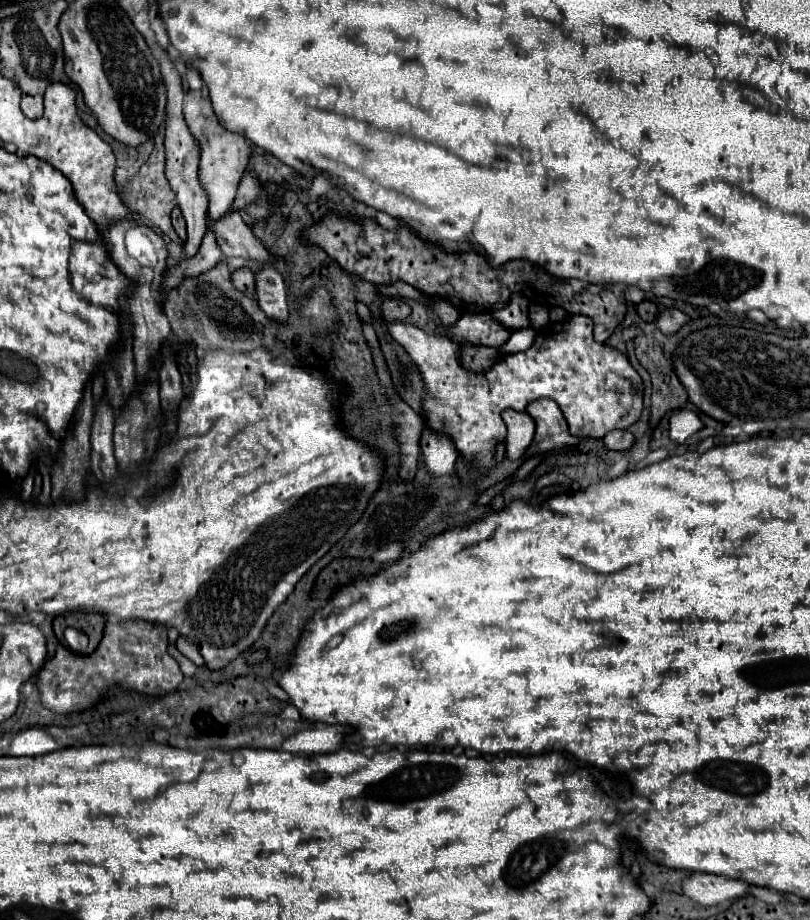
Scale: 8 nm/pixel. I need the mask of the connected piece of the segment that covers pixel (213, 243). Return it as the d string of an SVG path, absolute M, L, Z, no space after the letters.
M207 230L203 242L201 242L201 250L197 252L197 256L193 260L183 260L181 264L177 264L175 268L165 272L165 282L163 282L163 298L167 296L167 292L177 286L183 278L187 276L199 276L205 270L211 270L215 264L219 264L219 260L223 258L223 254L219 252L219 244L217 244L217 236L213 230Z

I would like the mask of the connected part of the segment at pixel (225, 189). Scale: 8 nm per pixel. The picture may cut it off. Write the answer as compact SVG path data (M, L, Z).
M201 90L185 94L183 114L185 114L185 122L189 126L191 136L199 144L199 182L201 182L201 188L205 190L205 194L209 198L207 214L211 220L221 220L223 216L231 214L231 210L233 210L237 186L239 186L239 180L245 172L245 164L247 164L249 154L251 154L249 144L245 142L243 136L227 132L219 124L209 100L203 98Z

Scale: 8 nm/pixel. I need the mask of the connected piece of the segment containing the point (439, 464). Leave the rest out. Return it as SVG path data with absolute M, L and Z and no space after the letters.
M425 430L421 438L422 459L427 466L429 476L445 476L453 474L457 450L447 436Z

